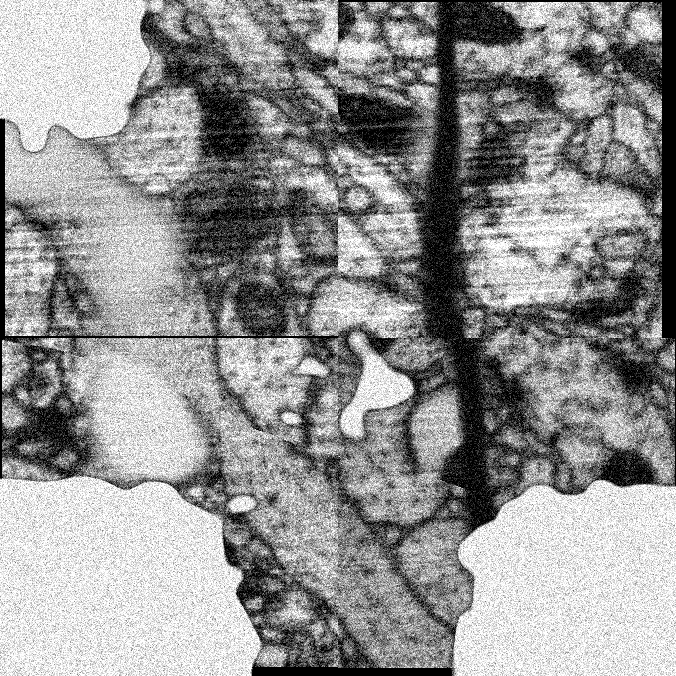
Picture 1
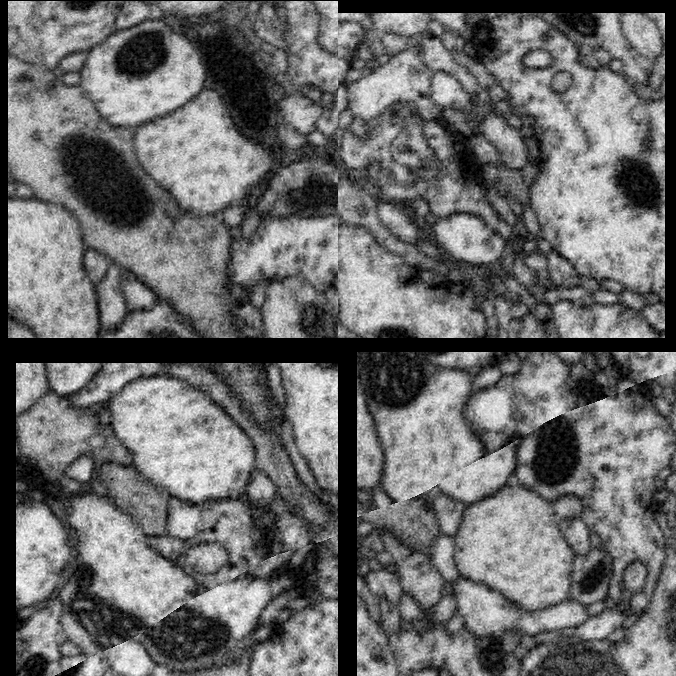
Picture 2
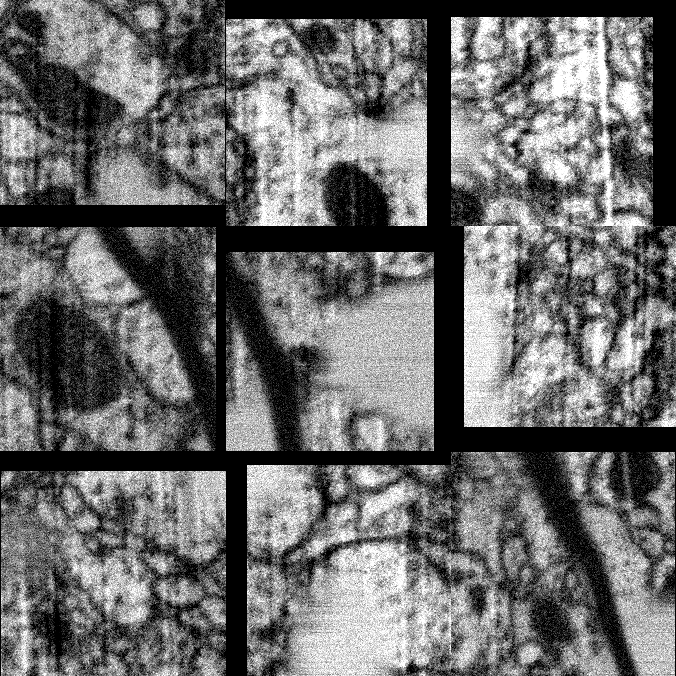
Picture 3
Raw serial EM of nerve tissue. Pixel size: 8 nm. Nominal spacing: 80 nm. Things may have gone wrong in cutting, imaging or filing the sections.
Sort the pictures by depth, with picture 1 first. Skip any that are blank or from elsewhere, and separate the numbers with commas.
1, 2, 3

